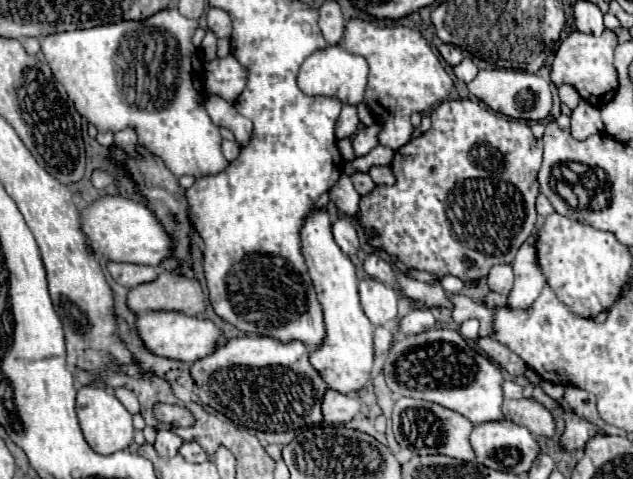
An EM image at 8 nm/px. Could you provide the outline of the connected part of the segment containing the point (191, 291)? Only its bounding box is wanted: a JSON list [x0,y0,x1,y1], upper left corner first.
[126,271,204,315]

